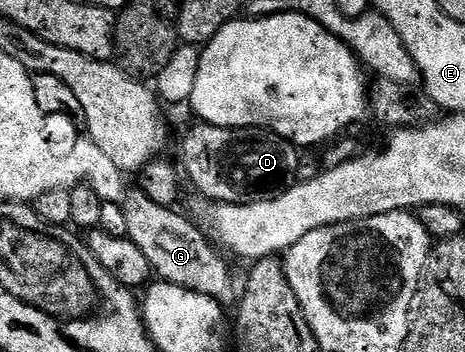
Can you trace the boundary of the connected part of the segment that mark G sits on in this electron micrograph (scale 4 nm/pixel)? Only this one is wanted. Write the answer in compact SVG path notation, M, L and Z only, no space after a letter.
M139 189L129 190L122 206L126 213L127 239L134 241L134 245L142 249L157 280L193 290L194 293L214 298L223 305L233 302L238 287L237 284L236 287L232 284L232 271L223 259L225 256L213 246L209 236L191 218L180 219L179 210L150 201L150 197L146 197L146 193Z

